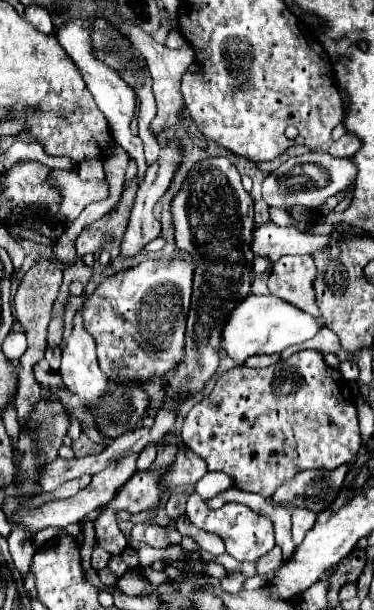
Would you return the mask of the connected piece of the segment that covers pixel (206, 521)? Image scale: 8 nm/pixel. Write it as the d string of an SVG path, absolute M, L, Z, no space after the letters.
M192 494L186 504L186 514L194 526L198 526L206 532L218 534L226 544L226 552L240 562L258 560L260 556L264 556L266 552L270 552L274 548L272 522L266 516L260 516L258 512L250 510L244 504L226 504L218 512L214 512L208 508L208 504L198 494Z

